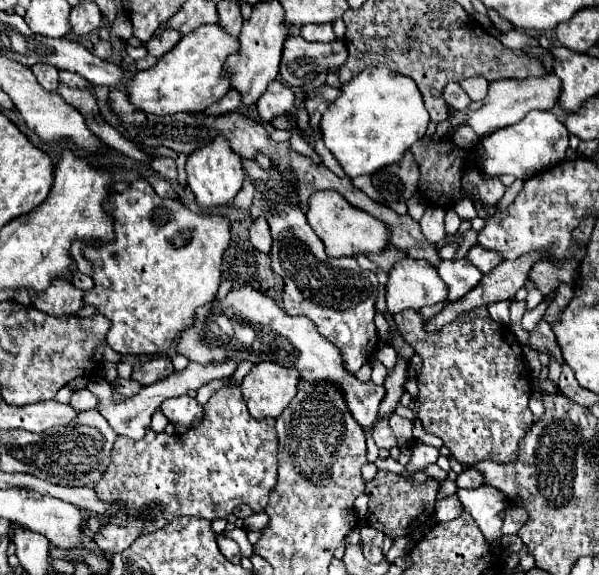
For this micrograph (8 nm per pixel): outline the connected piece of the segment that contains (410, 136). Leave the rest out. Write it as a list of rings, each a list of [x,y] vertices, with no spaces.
[[[374,67],[374,69],[364,69],[362,73],[352,77],[348,85],[340,89],[340,97],[334,103],[330,103],[330,107],[322,115],[320,133],[326,149],[336,157],[344,173],[348,177],[360,177],[360,175],[372,175],[376,169],[384,165],[398,163],[404,157],[404,151],[410,149],[426,133],[428,121],[430,117],[416,83],[410,77],[390,71],[388,67],[380,69]]]

